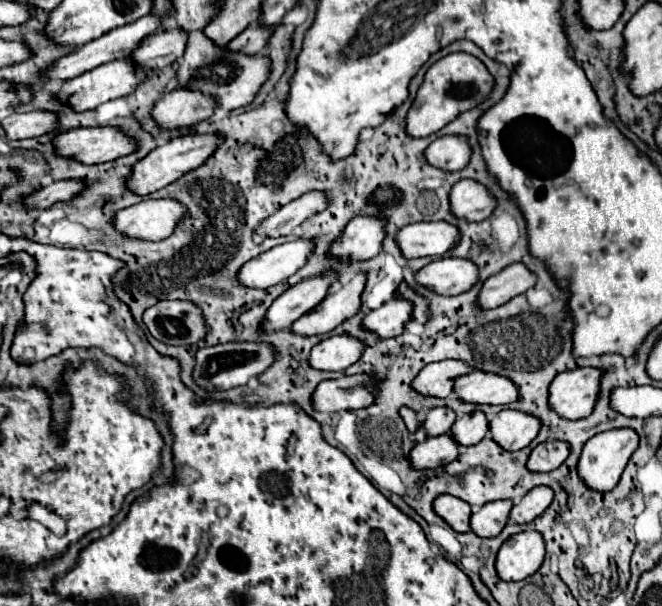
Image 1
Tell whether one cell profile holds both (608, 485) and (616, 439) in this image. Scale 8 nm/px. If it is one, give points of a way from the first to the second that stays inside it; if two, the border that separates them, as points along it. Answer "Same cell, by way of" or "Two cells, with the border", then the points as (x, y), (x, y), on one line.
Same cell, by way of (602, 462)

